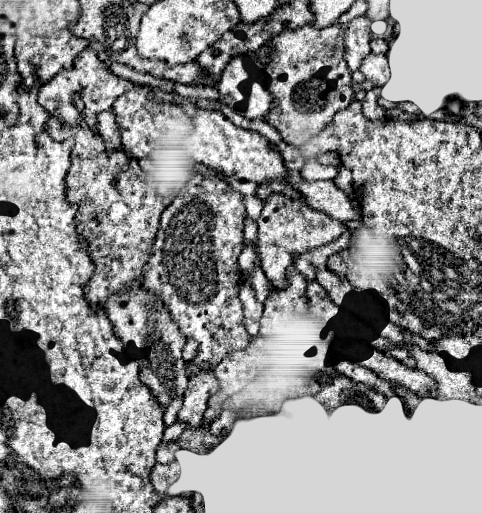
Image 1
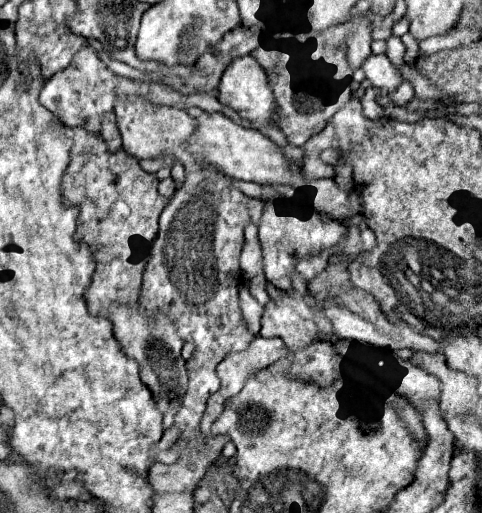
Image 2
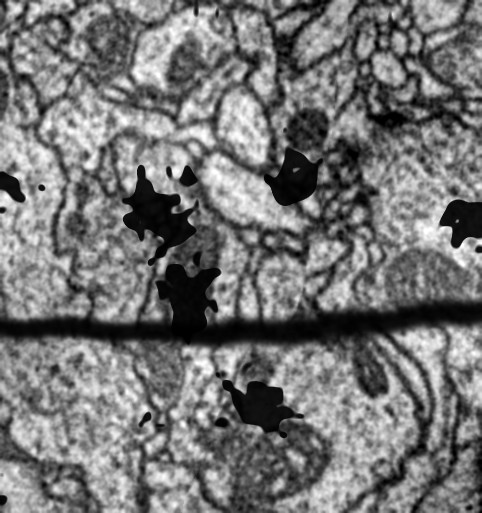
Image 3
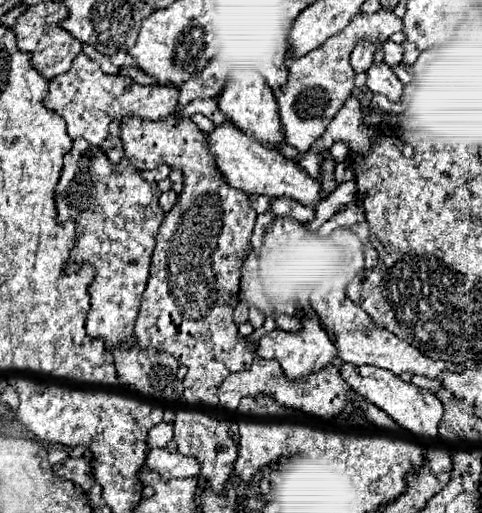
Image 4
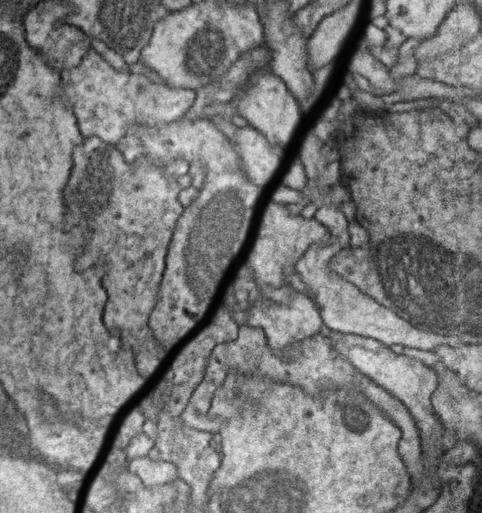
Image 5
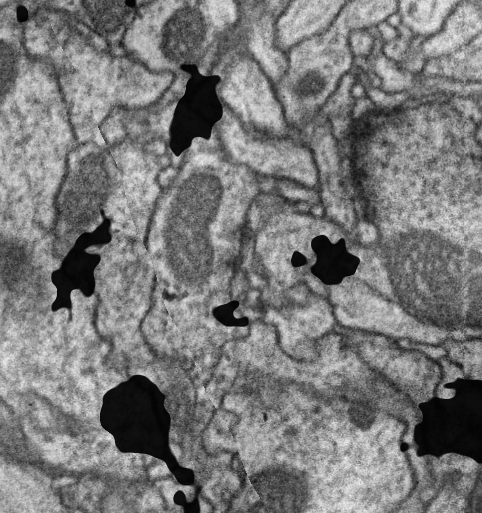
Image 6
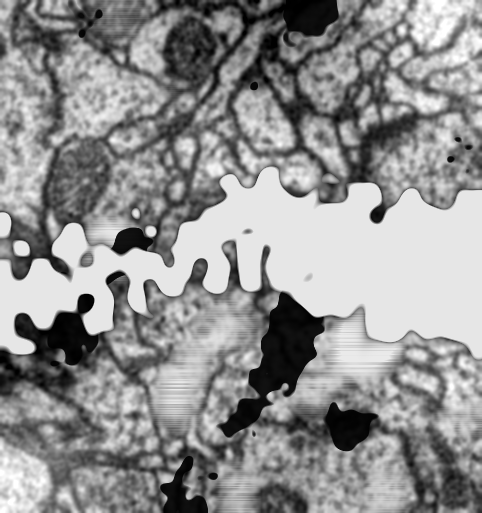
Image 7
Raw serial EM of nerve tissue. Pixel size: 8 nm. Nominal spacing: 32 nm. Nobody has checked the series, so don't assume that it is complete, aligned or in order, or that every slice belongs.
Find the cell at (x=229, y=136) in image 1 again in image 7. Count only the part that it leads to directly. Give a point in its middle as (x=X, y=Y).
(x=302, y=173)

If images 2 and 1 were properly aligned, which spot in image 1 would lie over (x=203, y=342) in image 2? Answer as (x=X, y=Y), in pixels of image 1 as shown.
(x=203, y=342)

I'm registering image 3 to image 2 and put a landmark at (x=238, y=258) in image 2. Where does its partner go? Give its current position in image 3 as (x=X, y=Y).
(x=234, y=305)

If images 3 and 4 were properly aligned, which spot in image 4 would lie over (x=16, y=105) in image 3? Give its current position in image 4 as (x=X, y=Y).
(x=19, y=82)

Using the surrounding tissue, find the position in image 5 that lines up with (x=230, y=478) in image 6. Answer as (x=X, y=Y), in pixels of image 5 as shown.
(x=208, y=459)

